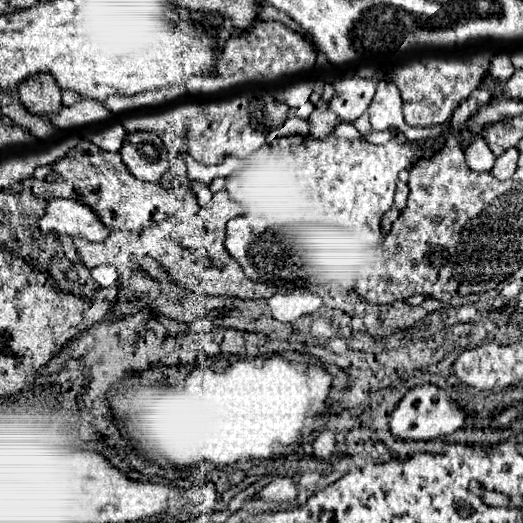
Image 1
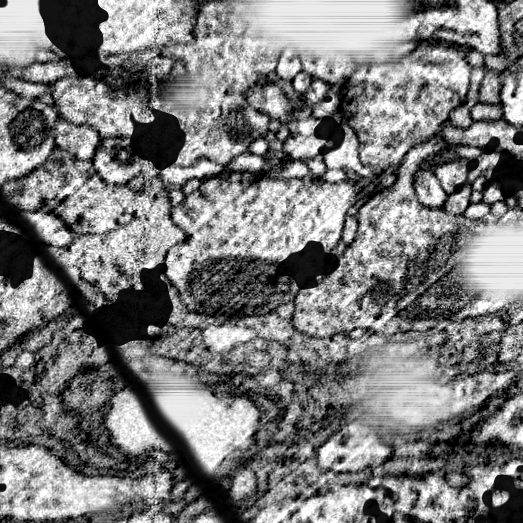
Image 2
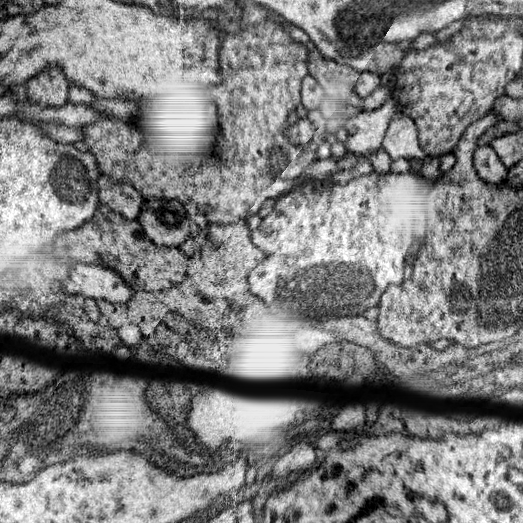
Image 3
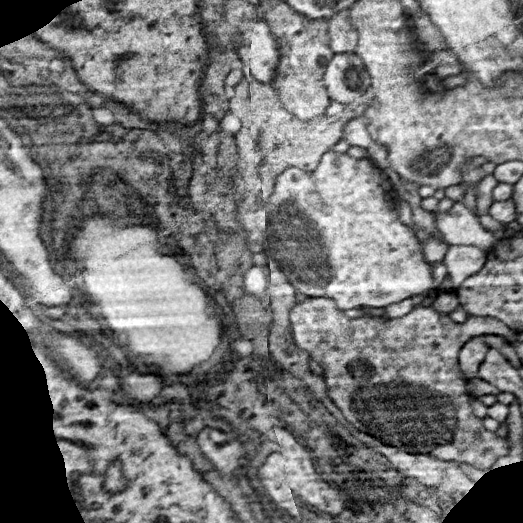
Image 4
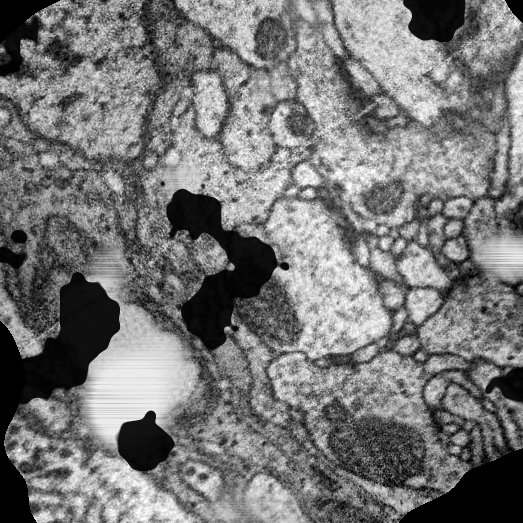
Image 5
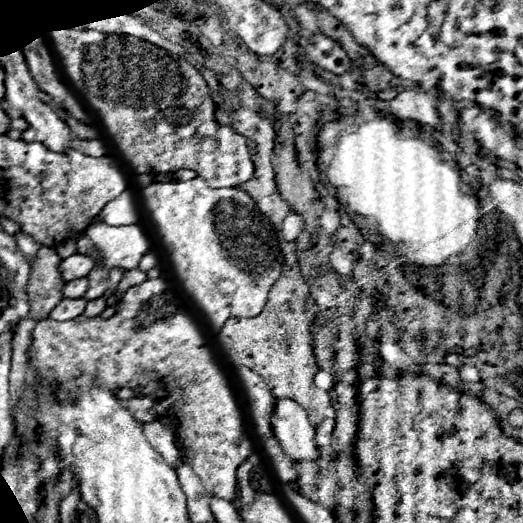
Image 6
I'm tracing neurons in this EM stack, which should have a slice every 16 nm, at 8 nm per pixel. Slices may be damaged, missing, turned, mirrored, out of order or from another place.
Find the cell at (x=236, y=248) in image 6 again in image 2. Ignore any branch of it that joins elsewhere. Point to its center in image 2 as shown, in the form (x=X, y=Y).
(x=253, y=242)

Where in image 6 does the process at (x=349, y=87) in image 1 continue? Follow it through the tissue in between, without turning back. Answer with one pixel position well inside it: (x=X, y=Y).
(x=123, y=246)

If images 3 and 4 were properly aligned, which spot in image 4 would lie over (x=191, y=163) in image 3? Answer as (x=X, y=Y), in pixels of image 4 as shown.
(x=407, y=77)

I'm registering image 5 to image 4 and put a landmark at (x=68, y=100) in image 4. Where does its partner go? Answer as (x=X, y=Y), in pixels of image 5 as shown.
(x=14, y=147)

